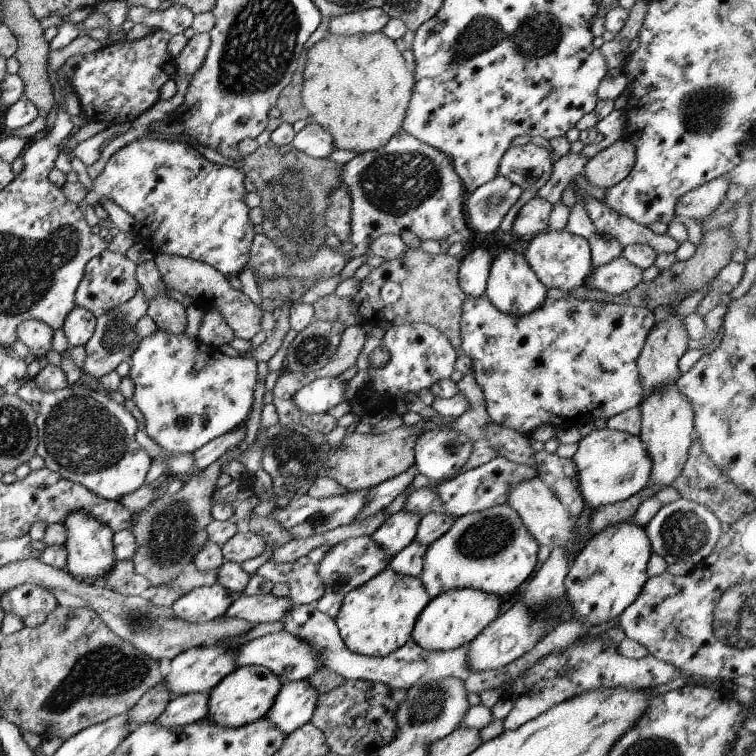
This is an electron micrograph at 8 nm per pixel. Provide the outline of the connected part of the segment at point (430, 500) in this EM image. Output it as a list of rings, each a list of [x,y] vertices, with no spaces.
[[[496,456],[489,462],[467,472],[459,473],[441,484],[433,484],[433,486],[420,487],[413,490],[406,496],[403,510],[419,513],[420,516],[428,512],[436,512],[460,517],[461,515],[482,511],[495,505],[505,505],[507,495],[512,488],[517,487],[523,481],[531,480],[535,476],[535,468],[517,464],[507,460],[505,457]]]

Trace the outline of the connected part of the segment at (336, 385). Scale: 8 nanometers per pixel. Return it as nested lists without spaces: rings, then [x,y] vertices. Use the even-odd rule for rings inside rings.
[[[321,377],[303,385],[293,395],[296,407],[307,414],[326,412],[343,401],[345,384],[339,377]]]

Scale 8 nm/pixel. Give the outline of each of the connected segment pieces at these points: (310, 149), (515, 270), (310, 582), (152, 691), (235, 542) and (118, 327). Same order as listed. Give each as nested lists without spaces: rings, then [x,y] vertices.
[[[317,123],[305,125],[295,133],[290,146],[316,159],[327,158],[335,150],[332,136]]]
[[[506,248],[499,252],[490,264],[484,293],[497,310],[519,317],[538,309],[543,304],[546,299],[545,290],[546,288],[527,264],[524,253]]]
[[[307,555],[286,563],[274,563],[268,560],[259,566],[255,573],[273,584],[286,584],[287,596],[295,605],[315,603],[324,593],[325,588],[320,581],[317,564],[311,563]]]
[[[159,682],[139,697],[133,710],[129,712],[129,720],[135,726],[155,721],[172,697],[172,694],[163,686],[163,682]]]
[[[253,531],[236,532],[229,540],[220,545],[224,562],[231,561],[239,564],[243,560],[259,556],[263,550],[266,550],[264,538]]]
[[[138,288],[133,293],[133,296],[127,299],[127,302],[120,305],[118,304],[115,308],[105,312],[105,314],[96,317],[93,334],[84,344],[86,356],[81,368],[82,373],[87,373],[100,379],[107,373],[115,371],[116,366],[121,361],[128,360],[131,355],[131,348],[133,348],[133,340],[138,338],[133,331],[133,326],[140,316],[146,314],[147,305],[146,298],[141,288]]]

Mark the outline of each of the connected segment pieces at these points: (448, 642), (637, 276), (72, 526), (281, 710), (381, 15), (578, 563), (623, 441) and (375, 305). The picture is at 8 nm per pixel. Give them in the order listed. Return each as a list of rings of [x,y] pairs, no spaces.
[[[462,588],[446,590],[429,599],[429,602],[427,602],[423,610],[419,613],[419,616],[417,616],[417,620],[410,632],[410,638],[416,645],[428,651],[446,651],[457,648],[458,646],[467,645],[487,624],[497,618],[497,615],[499,615],[499,604],[501,602],[502,599],[498,596],[484,593],[477,589]]]
[[[621,255],[601,266],[592,266],[584,284],[615,296],[615,294],[628,292],[634,286],[638,286],[641,282],[641,272],[640,268],[627,262]]]
[[[75,511],[66,516],[64,524],[66,528],[65,550],[66,565],[64,570],[74,579],[79,581],[91,580],[93,584],[100,583],[104,576],[113,568],[114,548],[112,534],[114,533],[107,525],[100,523],[82,511]]]
[[[306,680],[287,681],[282,683],[265,717],[288,735],[310,722],[318,697],[318,692]]]
[[[371,7],[362,11],[331,17],[327,31],[336,35],[374,33],[380,31],[388,20],[388,16],[383,10]]]
[[[634,516],[596,532],[568,566],[563,581],[564,596],[570,604],[572,618],[593,626],[620,615],[637,598],[647,580],[645,564],[651,553],[645,529],[635,522]]]
[[[605,427],[592,430],[583,439],[579,439],[577,444],[577,450],[571,460],[576,468],[576,477],[582,499],[592,508],[596,510],[598,507],[621,502],[636,492],[644,491],[649,480],[651,459],[648,457],[644,444],[638,435]]]
[[[407,249],[401,258],[383,261],[360,281],[359,290],[352,298],[354,310],[360,314],[361,325],[391,322],[392,325],[425,323],[435,327],[454,349],[460,346],[460,316],[463,299],[466,297],[458,285],[458,256],[451,257],[446,253],[430,255],[422,249]]]

